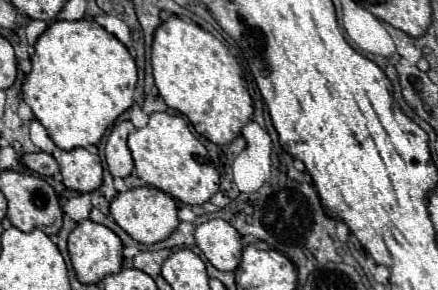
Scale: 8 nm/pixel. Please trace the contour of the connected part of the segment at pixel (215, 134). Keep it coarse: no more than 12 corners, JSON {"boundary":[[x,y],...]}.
{"boundary":[[171,16],[151,62],[165,104],[229,144],[253,118],[239,62]]}

